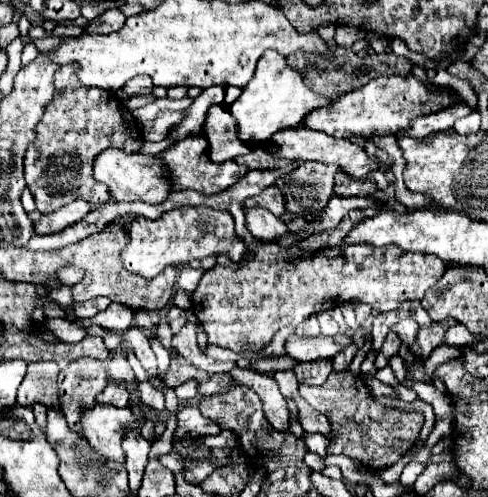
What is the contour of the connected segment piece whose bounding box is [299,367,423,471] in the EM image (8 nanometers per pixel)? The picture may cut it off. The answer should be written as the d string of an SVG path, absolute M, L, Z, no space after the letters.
M349 367L333 371L321 387L299 385L299 393L313 409L323 413L333 427L329 453L343 453L351 459L357 459L371 471L381 471L397 463L405 455L405 451L409 451L409 447L415 443L423 427L421 413L401 411L375 401L365 377L353 375Z

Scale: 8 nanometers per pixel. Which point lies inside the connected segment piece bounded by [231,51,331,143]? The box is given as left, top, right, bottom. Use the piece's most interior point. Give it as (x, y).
(276, 98)

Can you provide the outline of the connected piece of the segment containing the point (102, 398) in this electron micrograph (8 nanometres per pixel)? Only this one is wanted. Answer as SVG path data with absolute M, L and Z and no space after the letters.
M111 383L97 395L97 403L109 403L109 405L115 405L115 407L127 407L129 391L121 383Z

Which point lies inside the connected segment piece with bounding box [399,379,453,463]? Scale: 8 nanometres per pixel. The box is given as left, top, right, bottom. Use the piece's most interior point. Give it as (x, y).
(430, 394)

